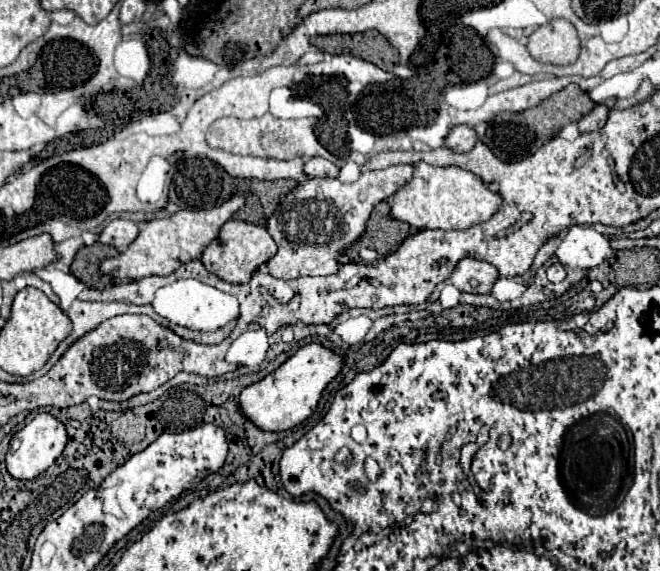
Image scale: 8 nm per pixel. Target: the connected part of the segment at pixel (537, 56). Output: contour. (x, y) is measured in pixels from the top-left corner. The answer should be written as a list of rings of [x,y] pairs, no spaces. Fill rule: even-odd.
[[[550,20],[528,38],[528,52],[538,62],[572,64],[580,56],[580,40],[576,28],[568,20]]]

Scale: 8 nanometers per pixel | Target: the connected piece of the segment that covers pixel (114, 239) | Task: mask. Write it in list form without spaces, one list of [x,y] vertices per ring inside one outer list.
[[[116,218],[104,228],[104,232],[100,234],[100,242],[108,244],[108,246],[114,246],[114,248],[118,248],[122,252],[136,240],[138,232],[140,232],[140,228],[138,228],[136,222]]]

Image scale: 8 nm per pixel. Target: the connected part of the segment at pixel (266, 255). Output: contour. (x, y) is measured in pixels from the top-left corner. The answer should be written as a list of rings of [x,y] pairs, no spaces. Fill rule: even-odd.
[[[230,220],[220,230],[220,236],[204,250],[200,260],[208,268],[208,272],[216,274],[224,282],[246,284],[246,282],[250,282],[250,278],[258,270],[258,266],[268,262],[276,254],[276,250],[278,250],[276,242],[268,234],[266,226],[258,226],[258,224],[250,224],[250,222],[242,222],[242,220]]]

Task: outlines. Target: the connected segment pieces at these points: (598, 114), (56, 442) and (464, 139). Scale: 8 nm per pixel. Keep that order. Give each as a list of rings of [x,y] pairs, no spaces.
[[[596,104],[596,108],[594,108],[590,114],[586,114],[586,116],[578,122],[580,134],[600,130],[600,128],[606,124],[606,118],[608,118],[608,108],[606,108],[604,104]]]
[[[48,412],[36,414],[36,418],[32,422],[28,422],[20,432],[16,432],[14,438],[10,440],[10,446],[6,452],[8,474],[18,480],[34,480],[38,474],[42,474],[48,466],[54,464],[54,460],[62,454],[66,442],[68,442],[66,428],[60,420],[56,420]]]
[[[466,124],[462,126],[454,126],[446,138],[446,146],[450,146],[452,150],[458,152],[470,152],[474,148],[474,144],[480,140],[478,132]]]

